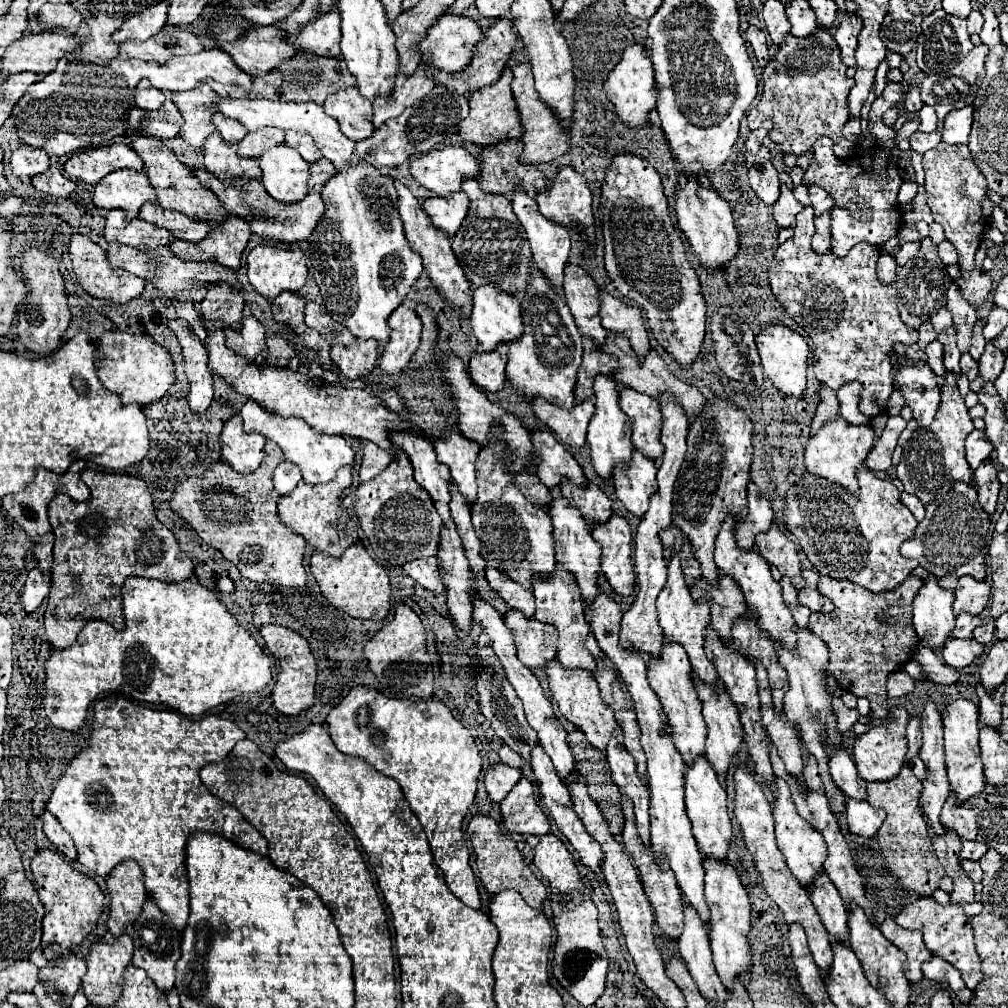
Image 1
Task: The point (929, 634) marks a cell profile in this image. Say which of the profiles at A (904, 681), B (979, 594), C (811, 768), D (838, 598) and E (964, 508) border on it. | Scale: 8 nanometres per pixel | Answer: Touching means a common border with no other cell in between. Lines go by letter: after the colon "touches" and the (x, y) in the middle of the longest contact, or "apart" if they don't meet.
A: apart
B: touches (952, 603)
C: apart
D: touches (911, 614)
E: touches (934, 574)

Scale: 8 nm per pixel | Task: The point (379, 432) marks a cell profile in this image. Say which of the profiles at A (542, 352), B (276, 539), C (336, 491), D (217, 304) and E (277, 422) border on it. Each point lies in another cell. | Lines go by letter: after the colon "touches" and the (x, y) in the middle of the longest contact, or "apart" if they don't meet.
A: apart
B: apart
C: apart
D: touches (217, 319)
E: touches (297, 417)

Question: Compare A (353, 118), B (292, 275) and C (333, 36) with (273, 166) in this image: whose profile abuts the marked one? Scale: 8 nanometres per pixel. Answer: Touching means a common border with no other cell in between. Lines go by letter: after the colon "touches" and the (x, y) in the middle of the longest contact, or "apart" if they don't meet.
A: apart
B: apart
C: apart

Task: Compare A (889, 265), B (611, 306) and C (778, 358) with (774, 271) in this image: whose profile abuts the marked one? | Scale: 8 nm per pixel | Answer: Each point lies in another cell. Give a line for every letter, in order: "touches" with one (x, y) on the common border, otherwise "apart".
A: touches (877, 274)
B: apart
C: touches (807, 344)

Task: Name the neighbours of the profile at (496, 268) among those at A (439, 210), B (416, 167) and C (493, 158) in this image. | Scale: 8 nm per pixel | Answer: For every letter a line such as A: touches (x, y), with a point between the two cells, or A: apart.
A: touches (467, 210)
B: touches (466, 177)
C: touches (490, 192)

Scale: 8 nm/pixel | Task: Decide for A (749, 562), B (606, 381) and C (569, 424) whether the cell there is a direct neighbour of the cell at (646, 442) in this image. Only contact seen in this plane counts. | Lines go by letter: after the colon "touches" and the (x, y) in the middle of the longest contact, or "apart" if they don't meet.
A: apart
B: touches (628, 420)
C: apart

